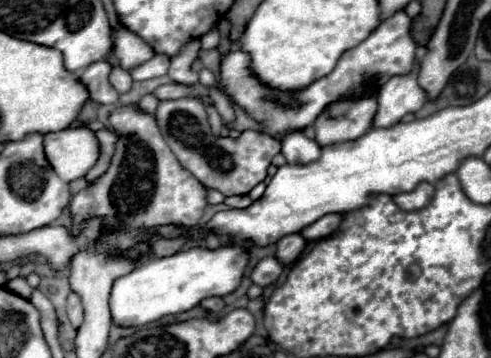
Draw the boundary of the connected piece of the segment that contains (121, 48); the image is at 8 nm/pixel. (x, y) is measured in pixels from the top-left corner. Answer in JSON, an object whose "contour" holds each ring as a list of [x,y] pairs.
{"contour":[[[124,27],[113,29],[113,52],[119,58],[120,66],[125,70],[149,61],[155,51],[138,35]]]}

